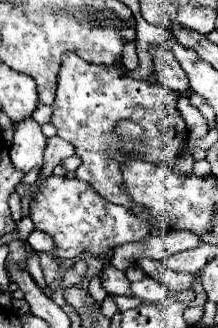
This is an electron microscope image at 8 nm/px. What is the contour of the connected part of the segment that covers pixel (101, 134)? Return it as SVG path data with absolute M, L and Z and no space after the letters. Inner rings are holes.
M67 52L61 60L61 72L57 82L57 96L53 102L51 124L57 128L57 136L69 140L77 156L81 156L83 164L77 168L77 178L93 184L93 188L105 196L105 200L115 204L129 204L129 196L125 196L121 184L121 164L111 160L111 152L131 148L141 148L141 158L157 164L167 164L177 172L191 174L191 156L183 156L185 140L177 140L179 132L187 138L187 126L177 110L177 96L169 86L149 84L145 80L133 80L127 76L125 66L113 64L91 64L79 58L75 52ZM119 120L133 120L137 126L145 130L145 142L129 144L129 140L121 140L115 134L115 126Z

